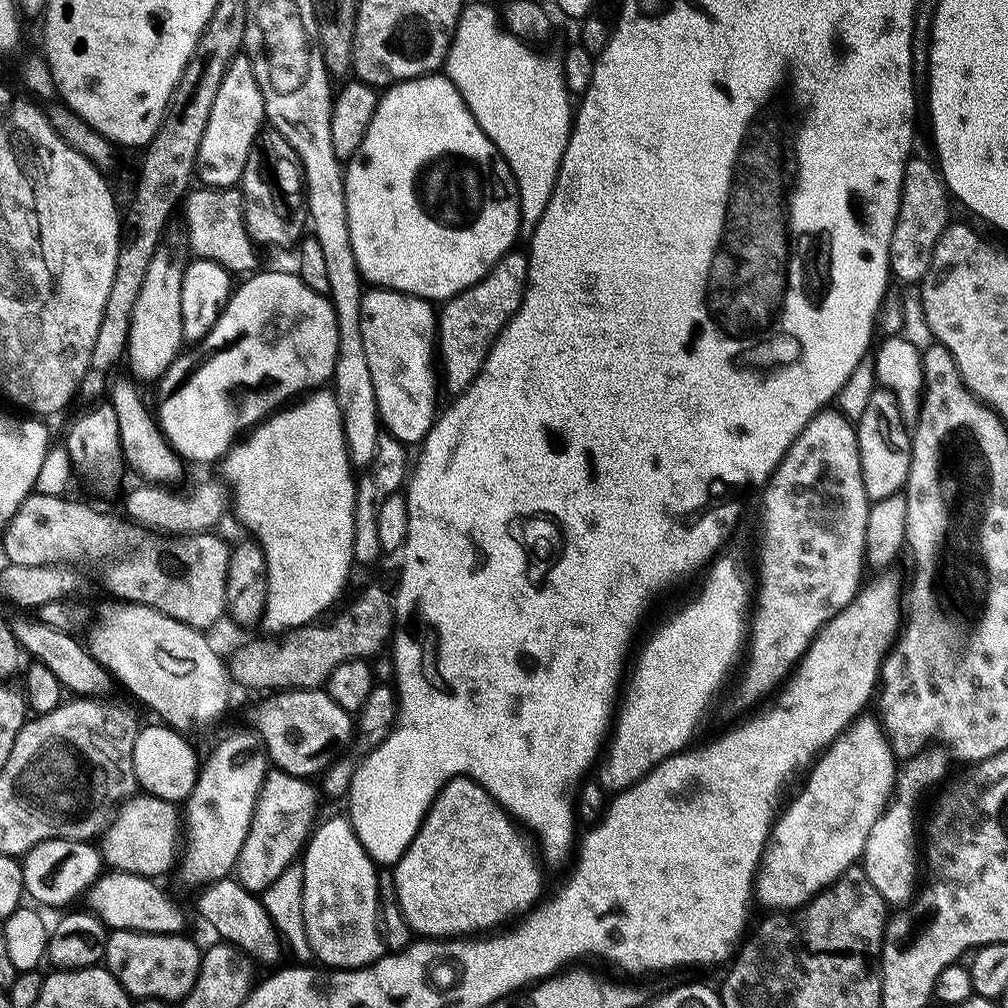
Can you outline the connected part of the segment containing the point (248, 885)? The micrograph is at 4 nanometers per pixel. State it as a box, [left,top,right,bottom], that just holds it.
[238,770,321,893]

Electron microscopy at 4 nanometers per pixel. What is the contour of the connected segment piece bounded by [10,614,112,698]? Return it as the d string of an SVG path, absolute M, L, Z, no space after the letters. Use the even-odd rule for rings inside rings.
M20 616L12 618L10 622L12 633L15 640L20 644L21 649L28 655L34 657L37 663L44 665L61 683L63 689L80 698L98 698L105 695L105 692L112 677L105 668L94 660L92 653L75 635L67 632L60 632L56 628L50 627L41 621L30 622L28 619Z

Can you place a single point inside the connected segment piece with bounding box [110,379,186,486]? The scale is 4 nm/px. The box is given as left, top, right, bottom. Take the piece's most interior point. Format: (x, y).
(145, 449)

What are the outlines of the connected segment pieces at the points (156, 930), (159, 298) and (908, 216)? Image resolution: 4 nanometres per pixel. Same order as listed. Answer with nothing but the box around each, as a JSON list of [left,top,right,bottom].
[[88,870,184,938],[126,246,186,381],[890,160,953,285]]

